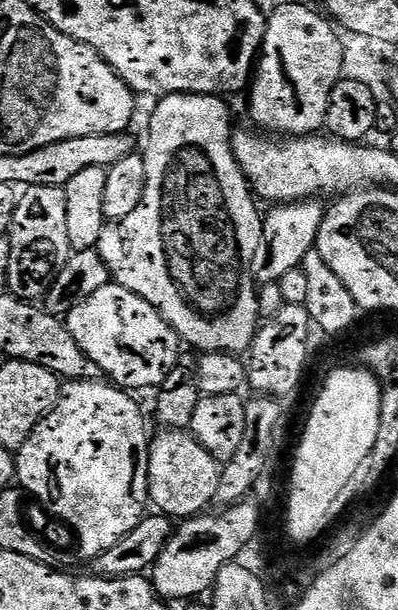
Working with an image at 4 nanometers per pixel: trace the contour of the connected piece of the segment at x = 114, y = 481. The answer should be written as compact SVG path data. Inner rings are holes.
M73 379L60 388L60 398L52 410L26 437L16 456L16 479L46 510L69 523L80 538L80 551L88 561L106 549L114 549L145 518L148 498L148 449L150 434L144 415L129 392L111 382L96 379Z

